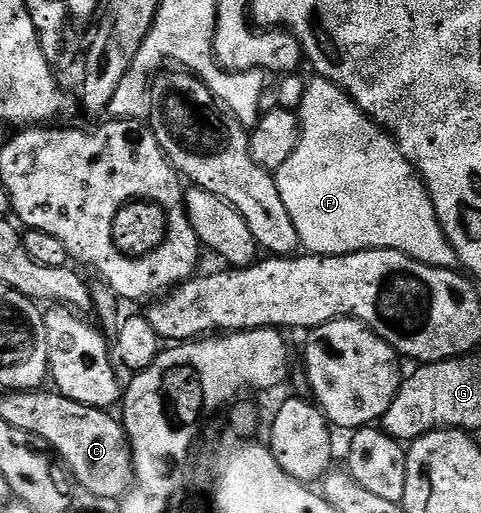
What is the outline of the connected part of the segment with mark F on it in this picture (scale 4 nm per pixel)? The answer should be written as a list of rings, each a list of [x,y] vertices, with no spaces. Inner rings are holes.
[[[313,76],[311,80],[305,84],[304,94],[300,100],[300,108],[298,110],[298,116],[300,118],[298,147],[294,151],[294,155],[290,155],[290,159],[286,159],[286,163],[282,163],[282,167],[275,170],[274,173],[276,186],[278,187],[278,195],[282,195],[282,203],[286,203],[286,211],[290,211],[290,219],[294,219],[294,227],[298,231],[298,239],[300,240],[301,246],[309,254],[317,257],[341,257],[347,253],[357,253],[363,249],[393,249],[410,259],[414,259],[418,263],[426,263],[430,267],[456,269],[458,265],[456,252],[450,247],[450,243],[438,223],[438,215],[434,211],[434,205],[428,194],[428,189],[424,186],[424,180],[420,178],[416,168],[406,159],[406,155],[402,155],[402,151],[397,147],[391,135],[381,128],[381,126],[377,125],[376,122],[370,120],[348,98],[347,93],[344,93],[332,81],[318,76]]]

